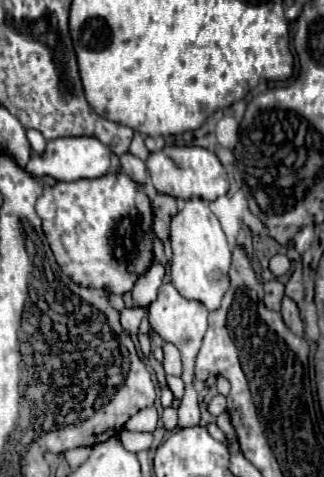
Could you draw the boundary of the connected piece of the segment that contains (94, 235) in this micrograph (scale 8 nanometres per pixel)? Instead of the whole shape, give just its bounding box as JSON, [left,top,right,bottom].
[36,171,154,295]

